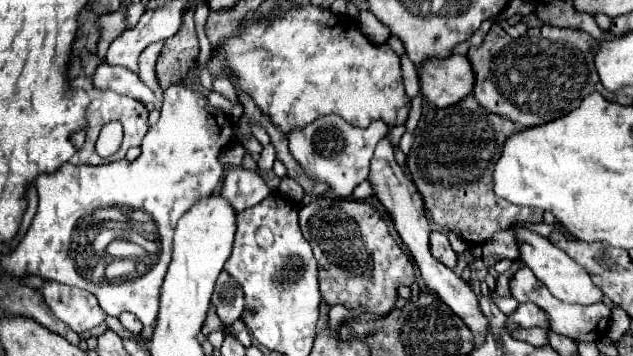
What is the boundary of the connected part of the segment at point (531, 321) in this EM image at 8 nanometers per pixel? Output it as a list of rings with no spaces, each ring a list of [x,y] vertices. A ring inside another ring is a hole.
[[[519,304],[519,308],[505,322],[507,332],[511,332],[513,328],[529,329],[535,326],[549,330],[547,312],[543,312],[543,308],[535,304]]]

